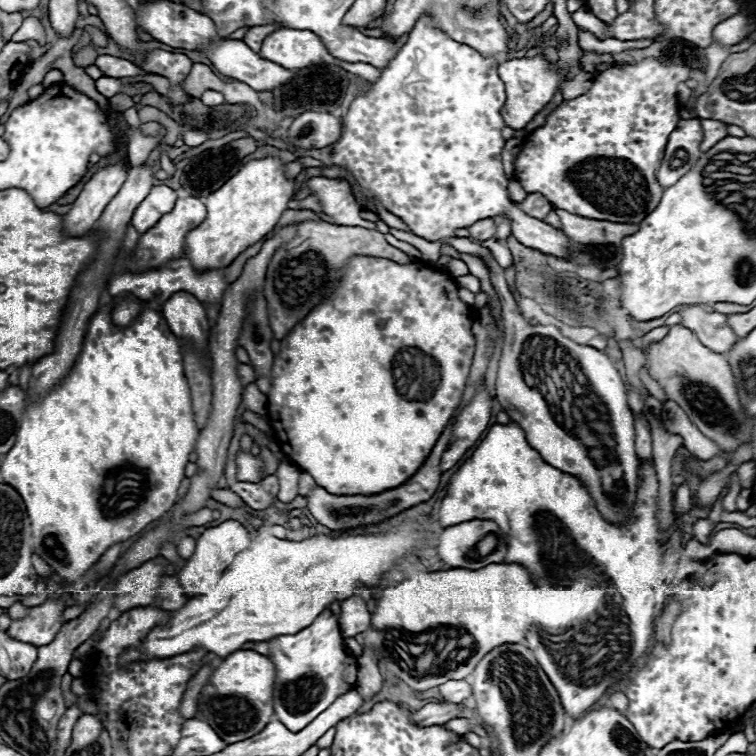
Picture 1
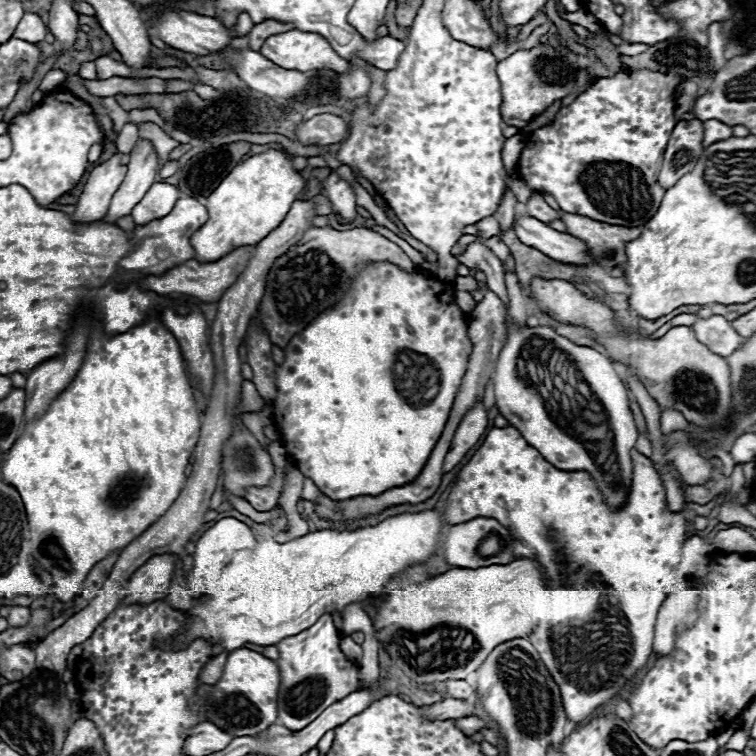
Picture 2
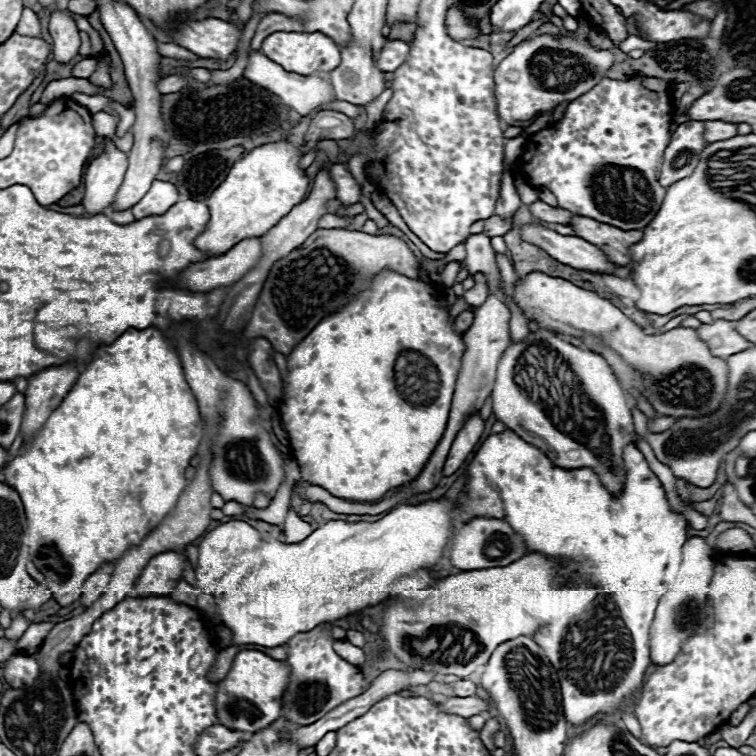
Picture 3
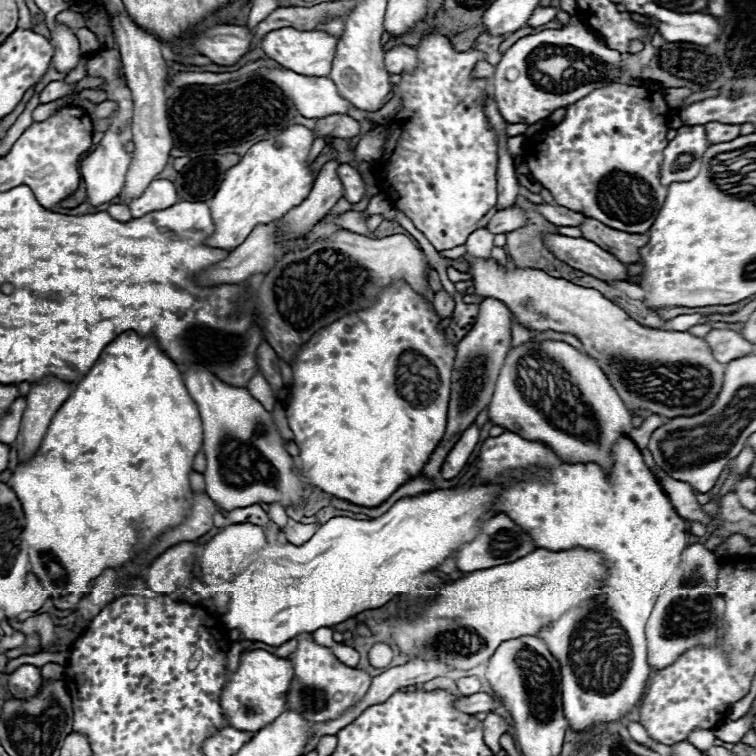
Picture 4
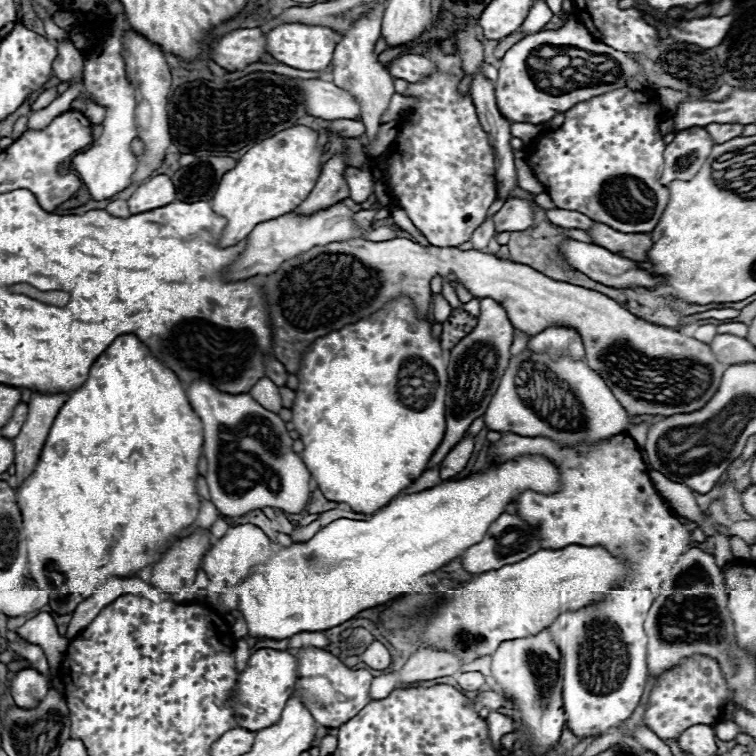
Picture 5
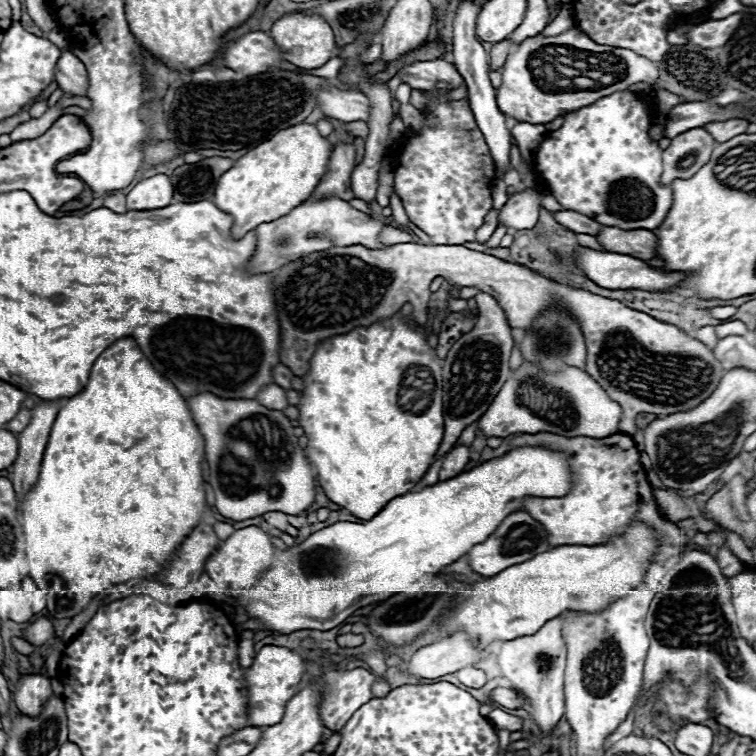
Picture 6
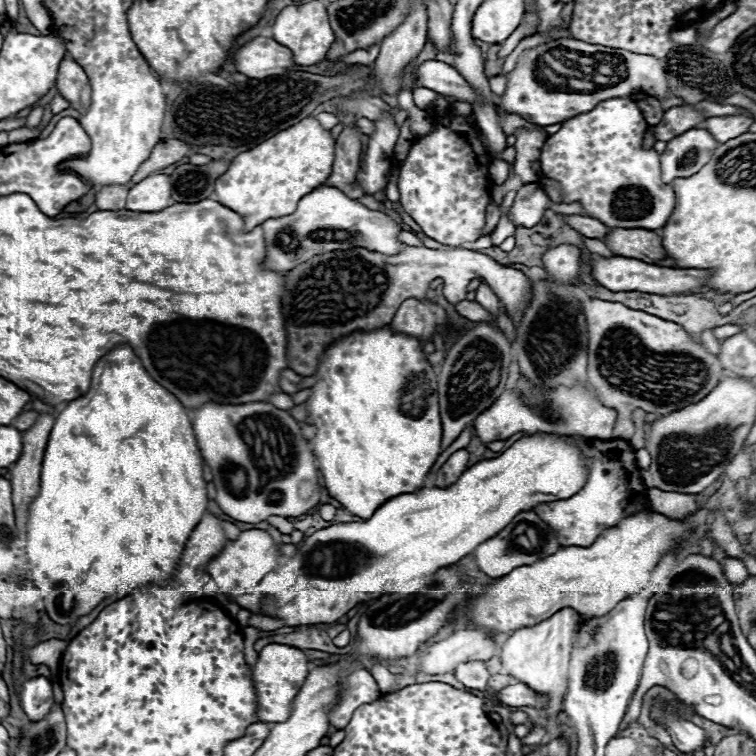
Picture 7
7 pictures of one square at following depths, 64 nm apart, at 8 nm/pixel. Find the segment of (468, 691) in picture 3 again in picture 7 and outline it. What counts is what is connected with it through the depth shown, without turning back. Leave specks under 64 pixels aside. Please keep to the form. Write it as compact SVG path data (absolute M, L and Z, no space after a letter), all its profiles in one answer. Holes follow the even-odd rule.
M466 662L460 664L454 670L454 676L466 686L466 688L476 688L476 690L484 690L486 682L490 678L490 672L486 670L486 666L482 662Z

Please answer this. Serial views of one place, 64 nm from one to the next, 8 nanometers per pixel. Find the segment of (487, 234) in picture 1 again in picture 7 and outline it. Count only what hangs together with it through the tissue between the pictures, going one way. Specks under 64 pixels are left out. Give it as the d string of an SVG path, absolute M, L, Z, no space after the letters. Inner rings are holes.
M530 182L516 192L508 218L514 226L532 228L540 222L546 208L548 208L548 194L542 188L538 188L536 182Z

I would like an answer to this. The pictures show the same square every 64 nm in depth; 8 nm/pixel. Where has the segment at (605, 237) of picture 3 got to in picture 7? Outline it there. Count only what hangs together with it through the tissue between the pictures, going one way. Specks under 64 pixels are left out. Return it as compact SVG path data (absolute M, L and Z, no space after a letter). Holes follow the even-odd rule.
M612 228L606 234L604 244L618 256L638 258L648 264L656 264L658 260L666 258L666 252L662 248L662 238L652 230Z

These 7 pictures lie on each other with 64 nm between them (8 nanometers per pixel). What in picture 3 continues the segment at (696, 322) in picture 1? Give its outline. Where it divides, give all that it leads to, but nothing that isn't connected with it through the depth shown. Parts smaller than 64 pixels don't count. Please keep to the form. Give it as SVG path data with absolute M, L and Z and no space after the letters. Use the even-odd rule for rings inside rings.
M712 320L710 324L702 324L696 332L698 332L700 340L704 340L708 344L712 354L722 360L752 346L746 338L742 338L732 328L732 322L728 322L728 320Z

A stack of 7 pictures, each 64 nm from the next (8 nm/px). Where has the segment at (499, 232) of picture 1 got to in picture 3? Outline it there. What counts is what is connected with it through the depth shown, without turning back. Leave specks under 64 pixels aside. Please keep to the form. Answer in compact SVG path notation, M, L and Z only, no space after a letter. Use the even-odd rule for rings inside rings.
M506 168L502 174L502 186L500 186L500 198L496 202L496 214L510 220L518 208L520 208L520 198L514 188L514 178L512 178L510 170Z

